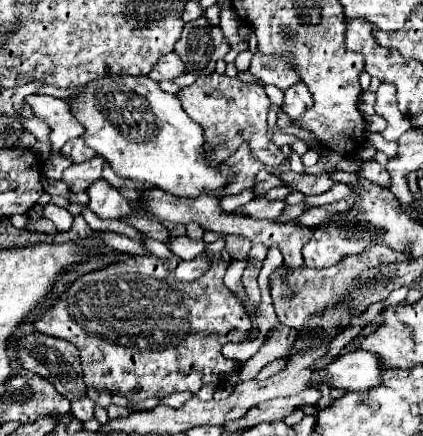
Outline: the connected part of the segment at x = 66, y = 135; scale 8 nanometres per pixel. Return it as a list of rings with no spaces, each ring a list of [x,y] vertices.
[[[31,94],[31,96],[25,98],[25,102],[29,102],[35,116],[39,116],[51,128],[49,138],[51,138],[53,150],[59,152],[67,140],[83,136],[85,128],[71,114],[71,108],[69,108],[69,104],[65,100],[53,98],[53,96]]]

